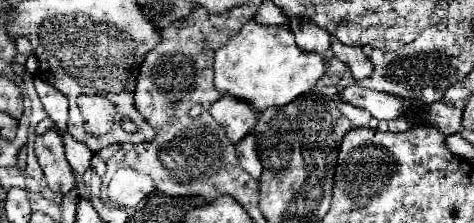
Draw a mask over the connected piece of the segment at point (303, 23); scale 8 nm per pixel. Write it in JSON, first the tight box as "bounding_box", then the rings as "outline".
{"bounding_box":[289,17,331,55],"outline":[[[295,17],[289,21],[289,27],[291,27],[291,31],[295,33],[295,39],[299,41],[299,47],[301,47],[301,49],[327,55],[329,37],[331,37],[331,35],[329,35],[325,29],[317,27],[315,23],[311,23],[311,21],[307,21],[307,19],[295,19]]]}

